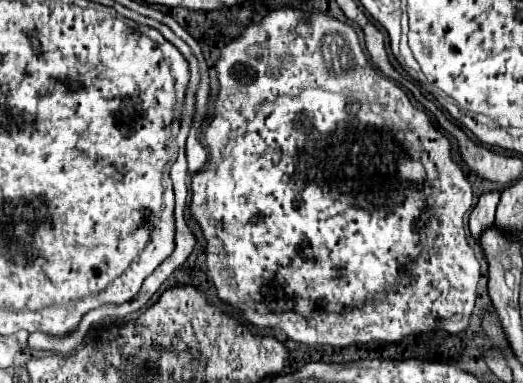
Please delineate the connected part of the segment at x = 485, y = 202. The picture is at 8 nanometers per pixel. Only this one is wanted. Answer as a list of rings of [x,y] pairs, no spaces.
[[[486,191],[480,195],[472,215],[470,215],[470,233],[474,235],[474,239],[480,239],[480,233],[494,225],[494,213],[496,213],[496,205],[500,199],[500,191]]]

